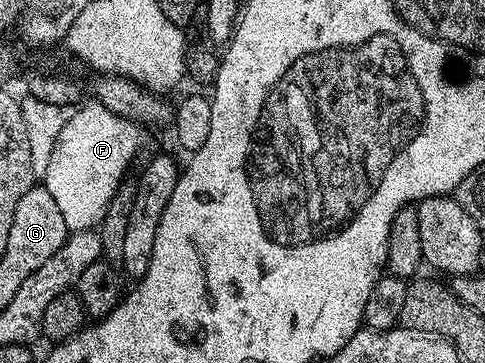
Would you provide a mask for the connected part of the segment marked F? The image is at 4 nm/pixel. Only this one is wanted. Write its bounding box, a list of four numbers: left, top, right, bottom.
[43,103,147,233]

